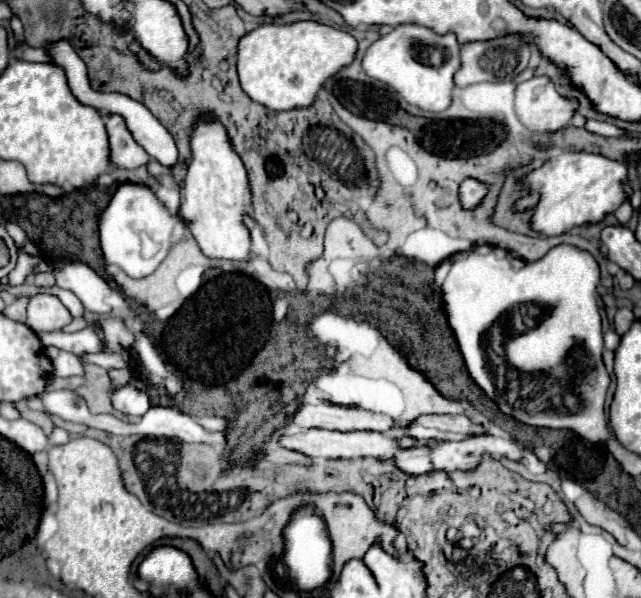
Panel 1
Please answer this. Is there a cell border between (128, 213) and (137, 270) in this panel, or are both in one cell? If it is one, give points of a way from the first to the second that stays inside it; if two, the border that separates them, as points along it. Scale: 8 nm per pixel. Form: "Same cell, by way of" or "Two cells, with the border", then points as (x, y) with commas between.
Same cell, by way of (124, 260)

